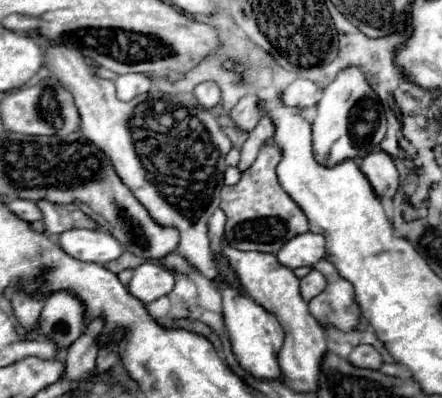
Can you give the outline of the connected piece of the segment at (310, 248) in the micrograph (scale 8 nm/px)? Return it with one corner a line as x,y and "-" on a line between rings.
302,233
292,237
280,251
278,261
284,263
284,267
312,267
316,261
320,261
326,255
326,241
324,235
316,233

